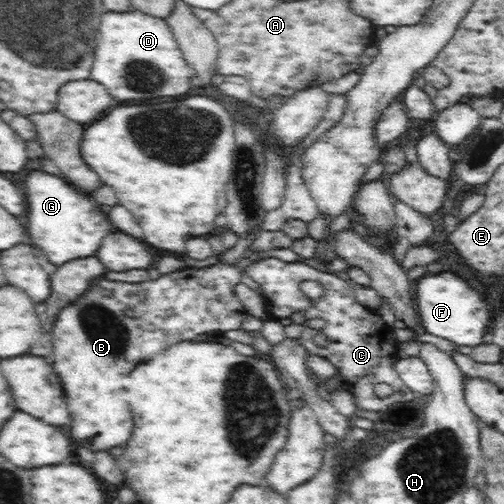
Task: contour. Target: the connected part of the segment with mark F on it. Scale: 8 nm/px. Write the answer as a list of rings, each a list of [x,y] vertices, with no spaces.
[[[450,269],[437,273],[426,272],[423,277],[414,281],[413,303],[421,330],[446,338],[454,345],[474,348],[482,344],[490,334],[486,327],[491,320],[486,300],[482,300],[478,290],[474,290],[466,278]]]

